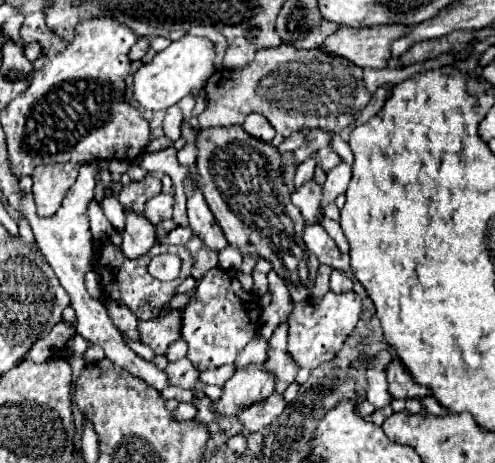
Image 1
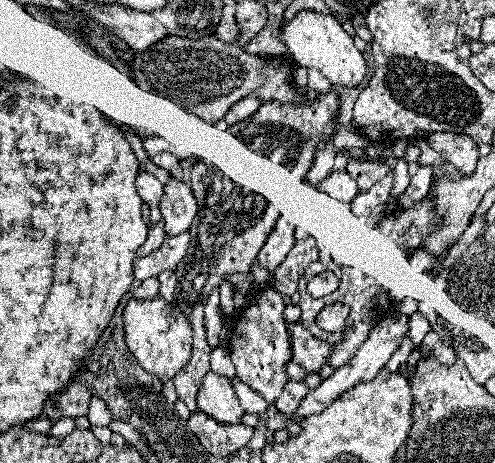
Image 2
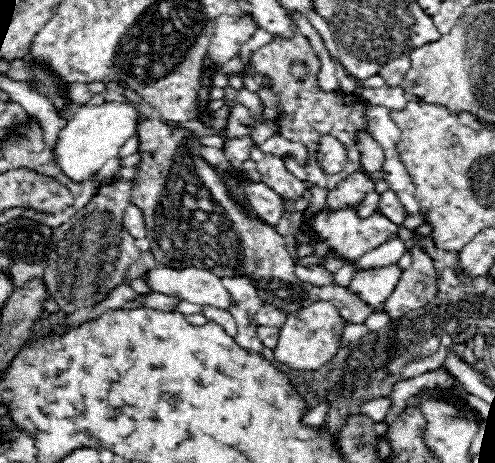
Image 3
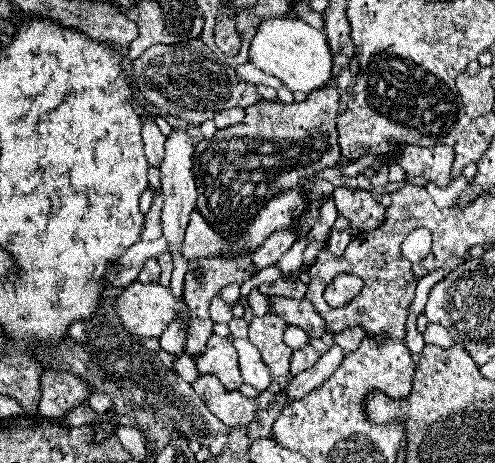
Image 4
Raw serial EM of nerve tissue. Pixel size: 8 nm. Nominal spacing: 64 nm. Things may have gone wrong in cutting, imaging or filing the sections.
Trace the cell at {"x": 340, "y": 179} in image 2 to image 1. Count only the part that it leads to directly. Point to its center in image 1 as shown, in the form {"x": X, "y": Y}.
{"x": 159, "y": 208}

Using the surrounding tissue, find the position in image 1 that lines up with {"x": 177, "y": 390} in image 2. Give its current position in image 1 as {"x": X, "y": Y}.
{"x": 303, "y": 369}

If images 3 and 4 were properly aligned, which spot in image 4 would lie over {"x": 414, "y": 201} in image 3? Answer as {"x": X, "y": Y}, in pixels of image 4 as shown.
{"x": 316, "y": 386}

